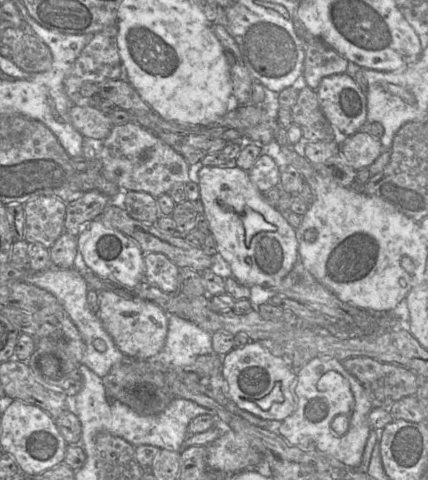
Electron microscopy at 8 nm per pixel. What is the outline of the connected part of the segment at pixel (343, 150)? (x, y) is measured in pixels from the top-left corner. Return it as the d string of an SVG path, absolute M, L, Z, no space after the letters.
M358 131L349 137L338 137L340 153L354 170L368 168L382 153L378 139L368 132Z

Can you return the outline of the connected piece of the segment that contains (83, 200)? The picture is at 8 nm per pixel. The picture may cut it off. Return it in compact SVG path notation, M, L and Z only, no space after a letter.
M90 190L66 203L64 231L77 236L85 225L101 215L110 201L111 199L100 191Z

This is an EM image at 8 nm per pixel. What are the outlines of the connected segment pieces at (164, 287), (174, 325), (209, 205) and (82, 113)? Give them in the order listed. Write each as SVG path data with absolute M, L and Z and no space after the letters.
M145 253L144 281L167 294L176 294L180 286L180 269L165 255Z
M168 315L168 331L165 344L162 351L155 357L159 357L167 365L184 367L193 364L199 356L206 354L214 354L212 334L189 320L176 315Z
M203 166L198 176L200 201L210 234L216 240L218 253L230 265L233 278L249 290L255 285L269 289L279 284L299 260L296 229L262 198L247 171Z
M73 105L69 117L72 126L84 137L103 141L113 127L108 116L95 107Z

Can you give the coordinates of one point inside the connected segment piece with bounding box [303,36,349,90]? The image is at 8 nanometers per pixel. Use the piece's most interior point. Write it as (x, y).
(320, 60)

